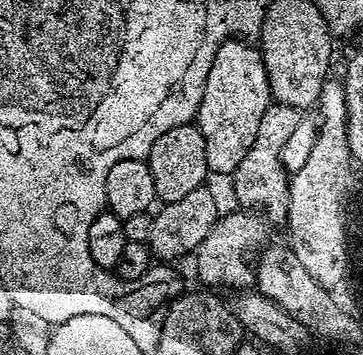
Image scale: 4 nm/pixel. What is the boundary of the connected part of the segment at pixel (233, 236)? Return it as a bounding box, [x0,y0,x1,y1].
[194,209,269,293]

